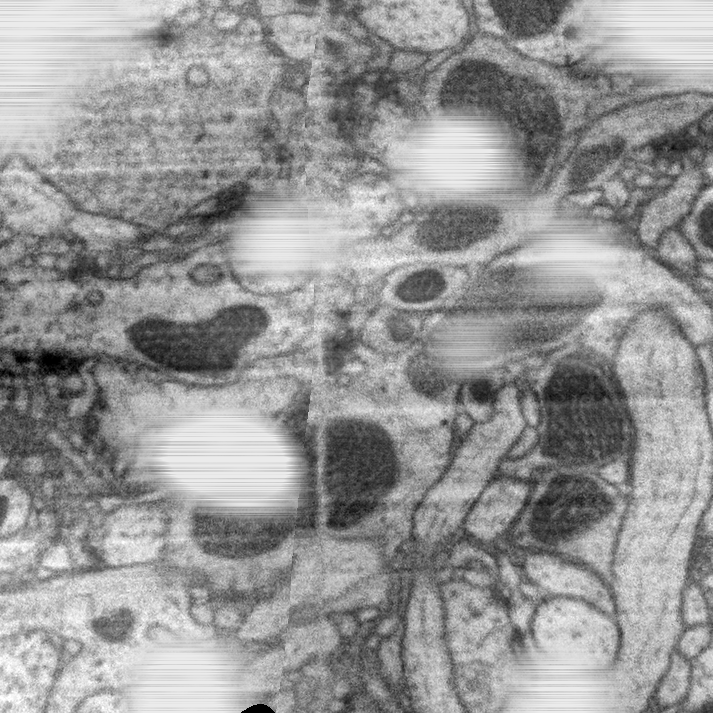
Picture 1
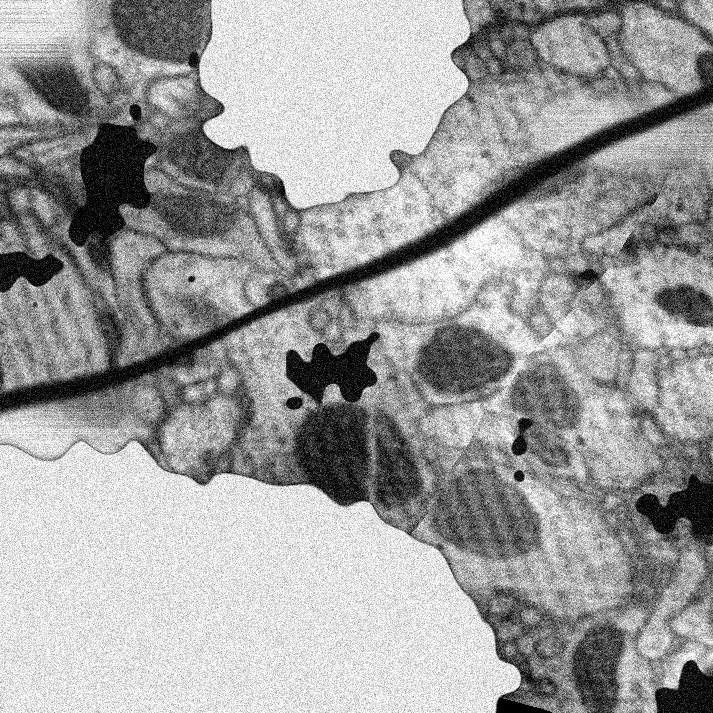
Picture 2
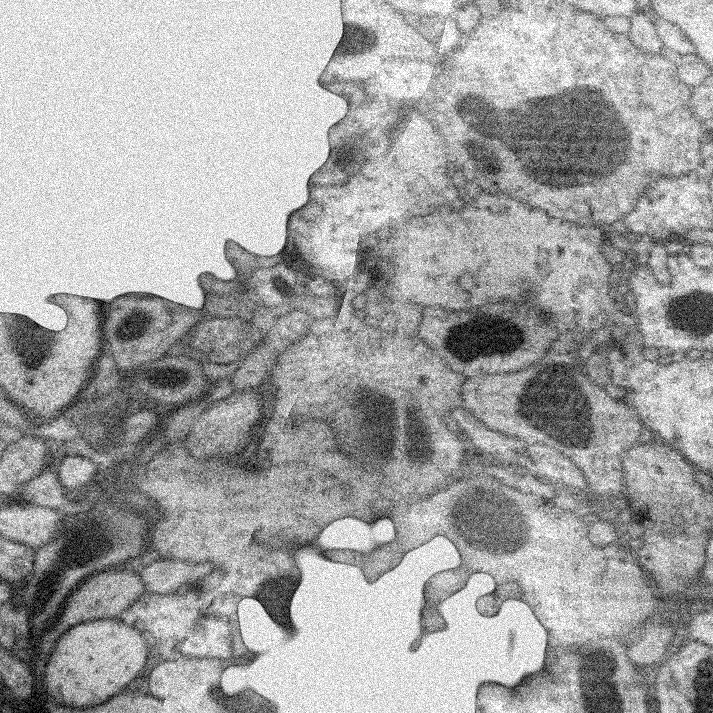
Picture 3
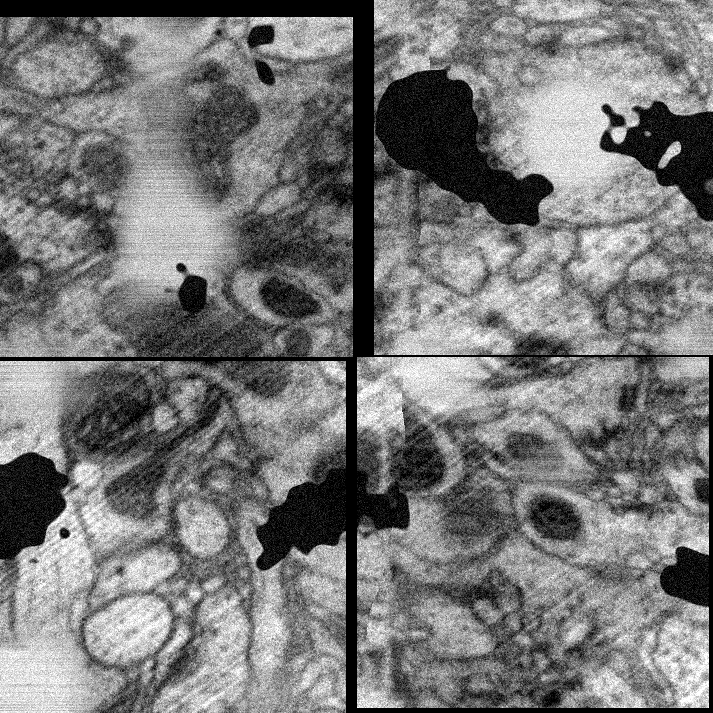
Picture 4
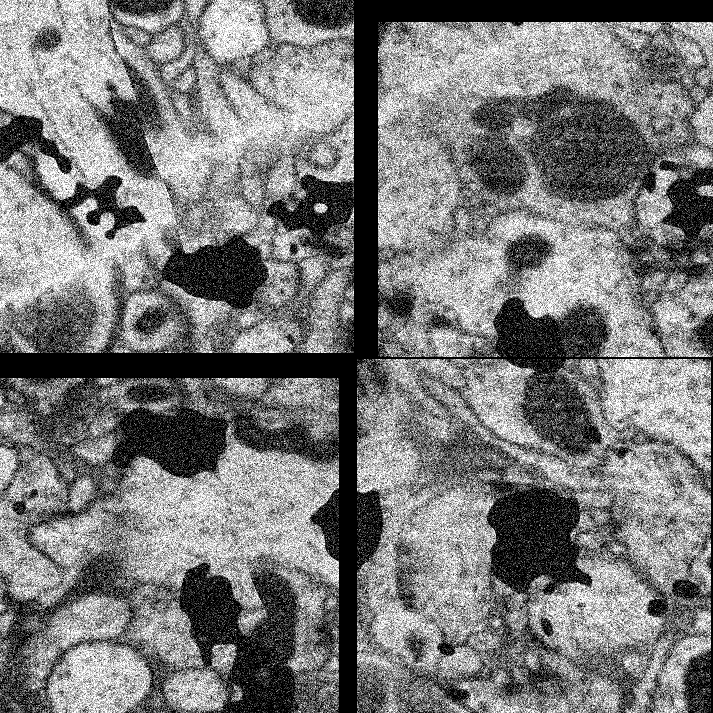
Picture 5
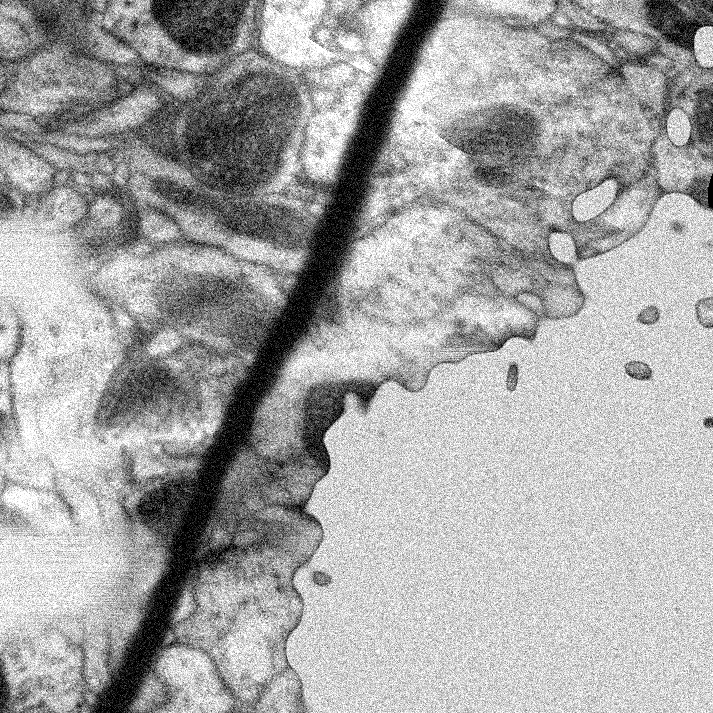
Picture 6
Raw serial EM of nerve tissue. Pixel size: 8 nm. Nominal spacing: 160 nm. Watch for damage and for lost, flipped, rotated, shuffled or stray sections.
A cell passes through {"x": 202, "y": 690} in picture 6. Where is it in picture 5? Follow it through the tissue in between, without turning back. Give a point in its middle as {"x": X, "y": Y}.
{"x": 195, "y": 691}

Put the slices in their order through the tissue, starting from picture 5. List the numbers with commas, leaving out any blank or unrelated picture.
5, 3, 2, 6, 1, 4

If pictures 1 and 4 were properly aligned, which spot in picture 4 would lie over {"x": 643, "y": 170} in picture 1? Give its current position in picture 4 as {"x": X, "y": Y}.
{"x": 61, "y": 186}

